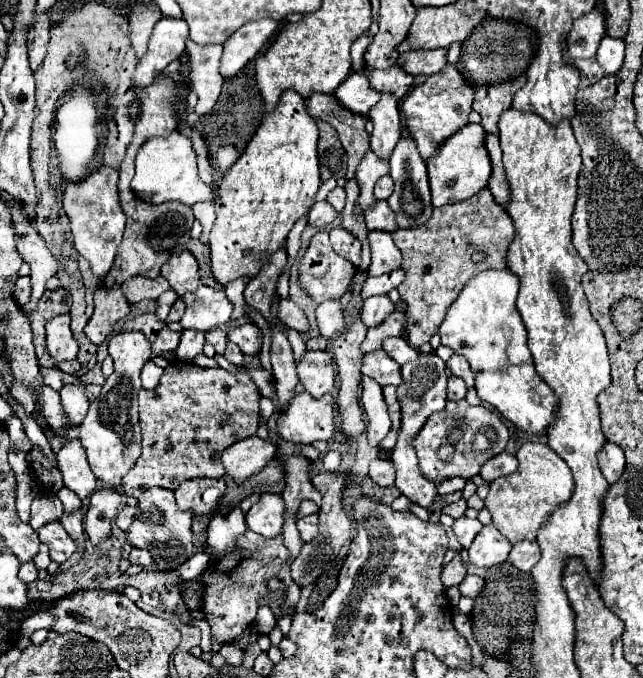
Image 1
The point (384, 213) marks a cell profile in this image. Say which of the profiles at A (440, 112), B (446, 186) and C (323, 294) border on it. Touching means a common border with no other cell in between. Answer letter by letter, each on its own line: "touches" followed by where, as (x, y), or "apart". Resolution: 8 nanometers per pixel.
A: apart
B: apart
C: apart

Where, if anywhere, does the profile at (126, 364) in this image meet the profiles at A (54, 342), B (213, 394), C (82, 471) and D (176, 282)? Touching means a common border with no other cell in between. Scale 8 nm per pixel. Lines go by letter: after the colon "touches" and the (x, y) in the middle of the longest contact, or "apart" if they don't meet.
A: apart
B: touches (141, 437)
C: touches (86, 455)
D: apart

